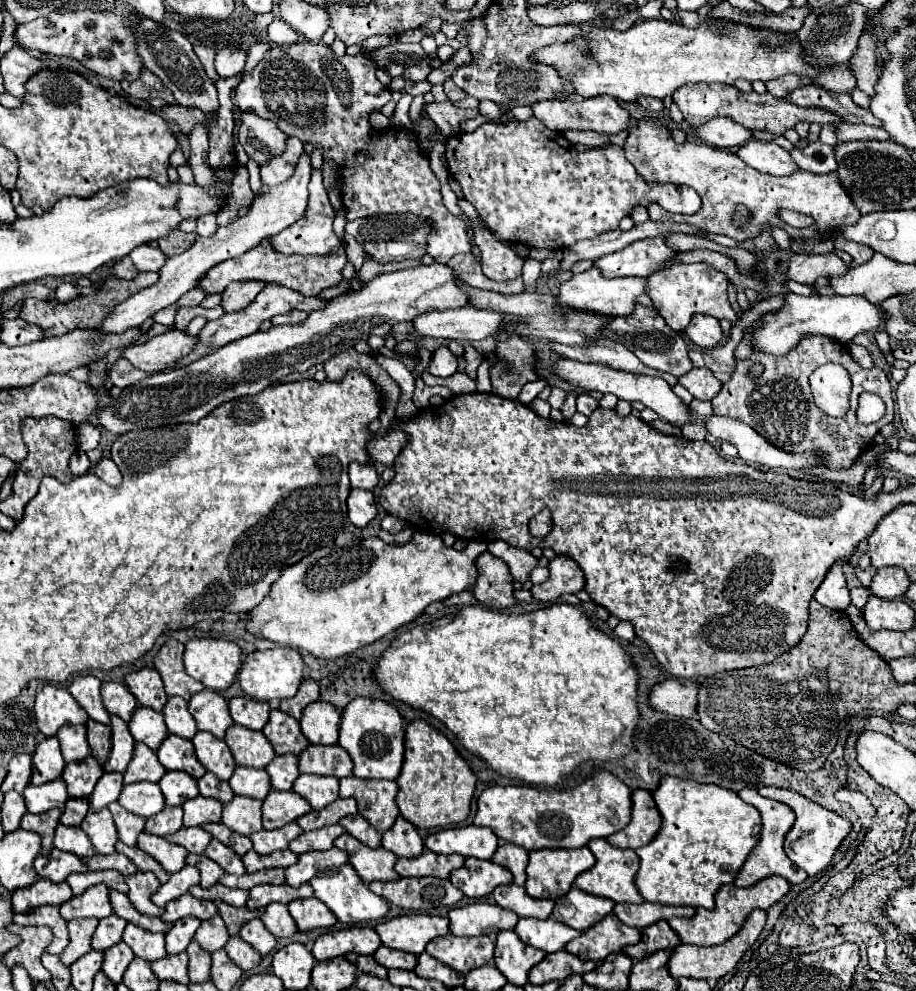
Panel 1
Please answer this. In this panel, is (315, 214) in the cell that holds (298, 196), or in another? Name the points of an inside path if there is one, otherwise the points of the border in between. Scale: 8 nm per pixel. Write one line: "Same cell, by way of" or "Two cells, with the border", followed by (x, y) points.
Two cells, with the border (267, 240), (268, 237), (281, 233), (286, 227), (297, 223), (306, 216), (311, 170)

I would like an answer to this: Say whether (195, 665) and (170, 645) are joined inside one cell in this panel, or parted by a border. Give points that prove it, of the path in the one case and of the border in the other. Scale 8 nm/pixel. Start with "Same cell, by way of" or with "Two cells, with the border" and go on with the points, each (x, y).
Two cells, with the border (185, 644), (183, 662), (186, 673), (190, 675), (190, 677), (193, 677), (196, 681), (201, 681), (205, 685), (205, 688)

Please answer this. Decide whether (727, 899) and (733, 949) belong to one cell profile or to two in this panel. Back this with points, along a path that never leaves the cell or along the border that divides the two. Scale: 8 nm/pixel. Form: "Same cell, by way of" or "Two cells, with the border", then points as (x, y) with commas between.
Two cells, with the border (681, 943), (699, 946), (719, 945), (724, 941), (730, 940), (730, 937), (733, 937), (742, 928), (744, 921), (753, 910), (759, 909), (767, 912)

